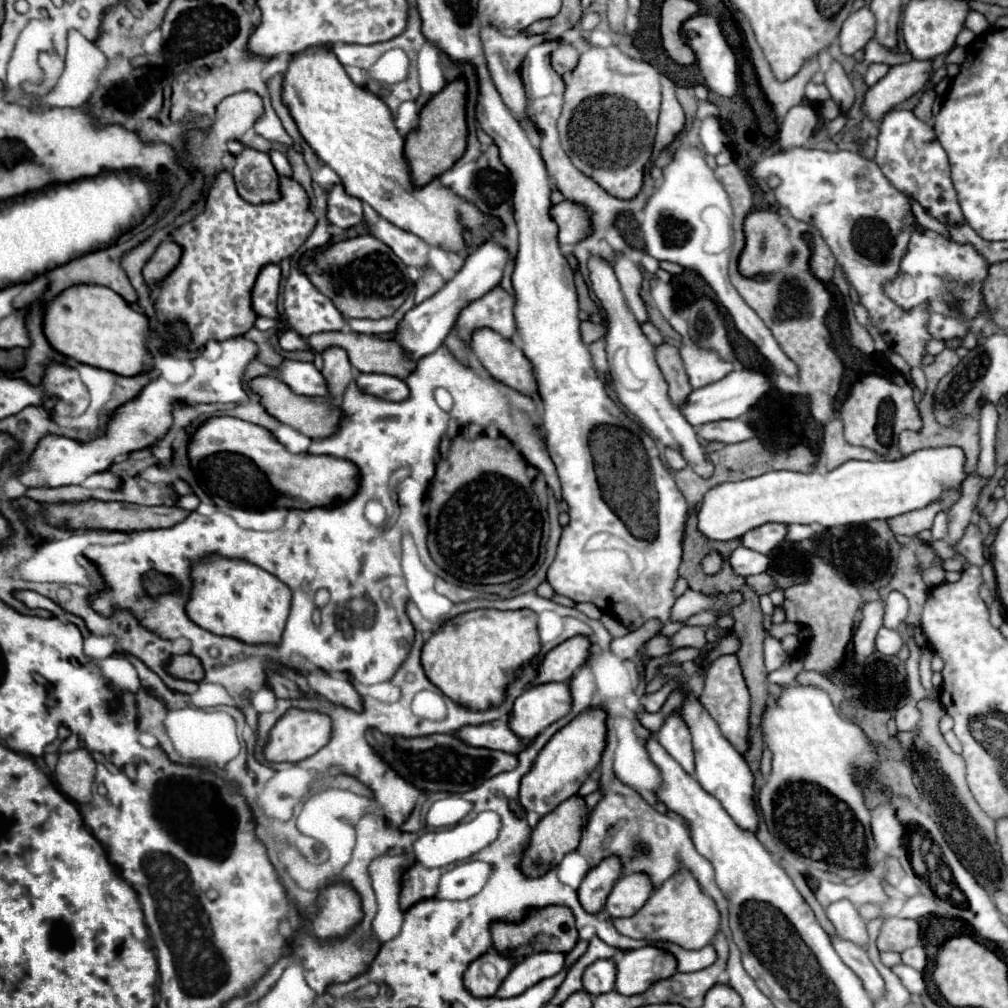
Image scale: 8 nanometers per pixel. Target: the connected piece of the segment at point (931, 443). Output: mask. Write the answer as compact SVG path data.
M924 415L924 429L920 433L904 431L898 443L898 451L906 457L918 449L934 447L960 447L966 455L966 473L976 471L976 461L980 457L980 429L976 417L964 417L956 427L940 427L934 417Z

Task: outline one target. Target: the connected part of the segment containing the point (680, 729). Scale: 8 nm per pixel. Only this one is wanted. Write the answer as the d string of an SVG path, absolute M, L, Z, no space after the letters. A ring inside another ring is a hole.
M672 713L654 737L668 751L668 755L682 765L688 775L694 775L694 753L690 733L678 715Z

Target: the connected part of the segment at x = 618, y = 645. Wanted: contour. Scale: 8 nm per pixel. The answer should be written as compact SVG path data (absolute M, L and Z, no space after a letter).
M648 621L646 625L642 625L638 631L630 631L628 635L620 637L620 639L612 639L610 643L610 651L620 657L620 659L634 659L638 649L658 633L660 625L656 621Z

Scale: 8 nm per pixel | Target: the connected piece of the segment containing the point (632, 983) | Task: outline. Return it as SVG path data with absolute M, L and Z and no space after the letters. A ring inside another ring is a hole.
M656 947L624 951L616 961L616 991L622 995L644 993L654 981L676 973L676 959Z

